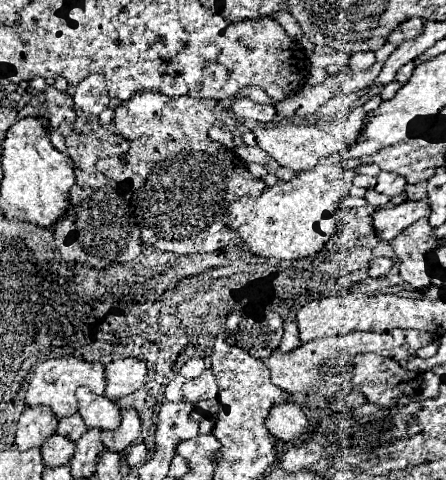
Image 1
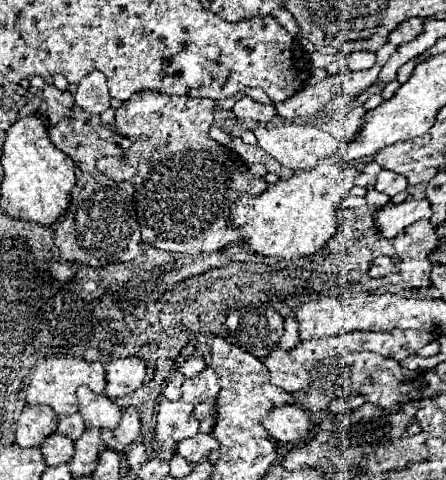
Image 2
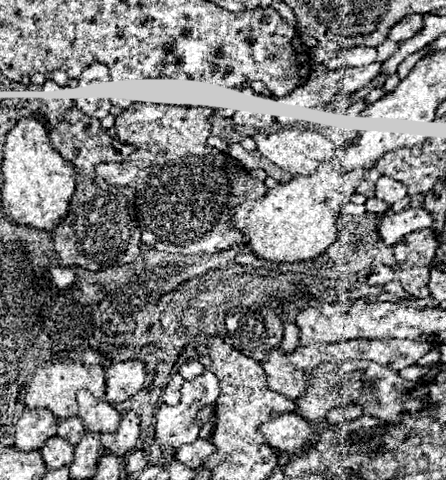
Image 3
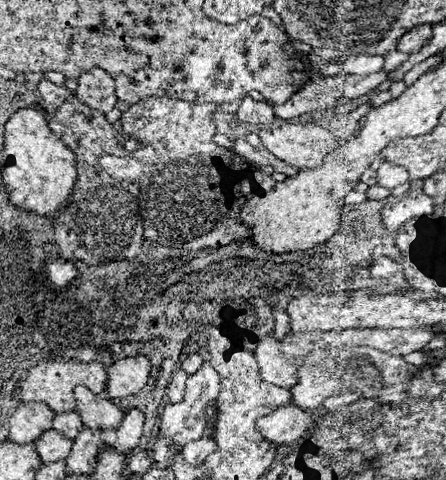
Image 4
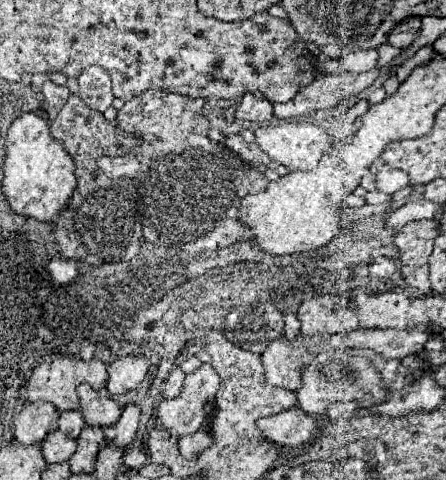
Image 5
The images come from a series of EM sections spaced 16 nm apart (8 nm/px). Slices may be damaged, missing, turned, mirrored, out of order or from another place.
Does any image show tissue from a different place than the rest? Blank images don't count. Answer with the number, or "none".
none

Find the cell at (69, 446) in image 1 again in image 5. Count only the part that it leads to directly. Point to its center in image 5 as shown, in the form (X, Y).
(57, 448)

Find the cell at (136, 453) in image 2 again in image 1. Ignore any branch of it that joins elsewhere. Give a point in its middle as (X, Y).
(139, 454)

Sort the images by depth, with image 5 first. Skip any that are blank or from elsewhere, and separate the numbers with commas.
5, 4, 3, 2, 1

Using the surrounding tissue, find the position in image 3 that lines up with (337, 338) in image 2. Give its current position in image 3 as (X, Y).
(336, 346)

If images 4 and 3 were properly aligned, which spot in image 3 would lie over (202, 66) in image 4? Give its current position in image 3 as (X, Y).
(198, 49)

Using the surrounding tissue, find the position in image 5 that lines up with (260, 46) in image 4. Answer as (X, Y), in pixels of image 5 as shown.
(268, 45)

